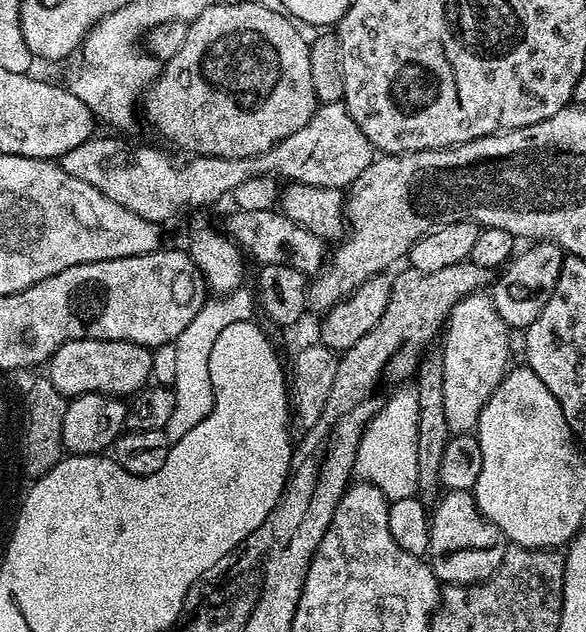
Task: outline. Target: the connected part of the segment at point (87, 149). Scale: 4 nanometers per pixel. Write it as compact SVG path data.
M93 135L58 158L66 175L74 175L74 179L90 183L90 187L102 191L106 199L122 203L126 211L134 211L134 215L142 215L142 219L157 223L165 223L171 217L178 216L188 204L202 204L204 197L211 195L212 169L208 166L211 164L200 159L193 161L196 161L193 165L179 169L158 149L151 149L148 145L127 145L116 137L99 135Z

